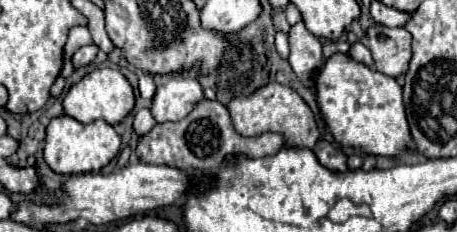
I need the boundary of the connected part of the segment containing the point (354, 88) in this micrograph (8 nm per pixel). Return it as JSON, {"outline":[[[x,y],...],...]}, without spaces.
{"outline":[[[334,53],[324,59],[324,65],[314,71],[312,79],[320,113],[338,143],[384,157],[406,151],[410,129],[404,115],[402,87],[396,79],[354,61],[346,53]]]}

